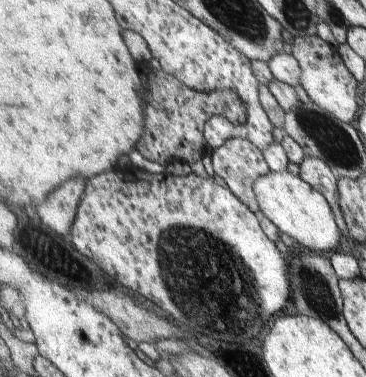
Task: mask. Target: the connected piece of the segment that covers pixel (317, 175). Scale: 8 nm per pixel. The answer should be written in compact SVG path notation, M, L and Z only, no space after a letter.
M306 157L299 167L299 176L305 179L312 187L320 190L328 198L328 201L334 208L340 229L344 234L350 234L350 228L345 222L339 204L338 178L333 170L331 170L330 164L319 157Z

